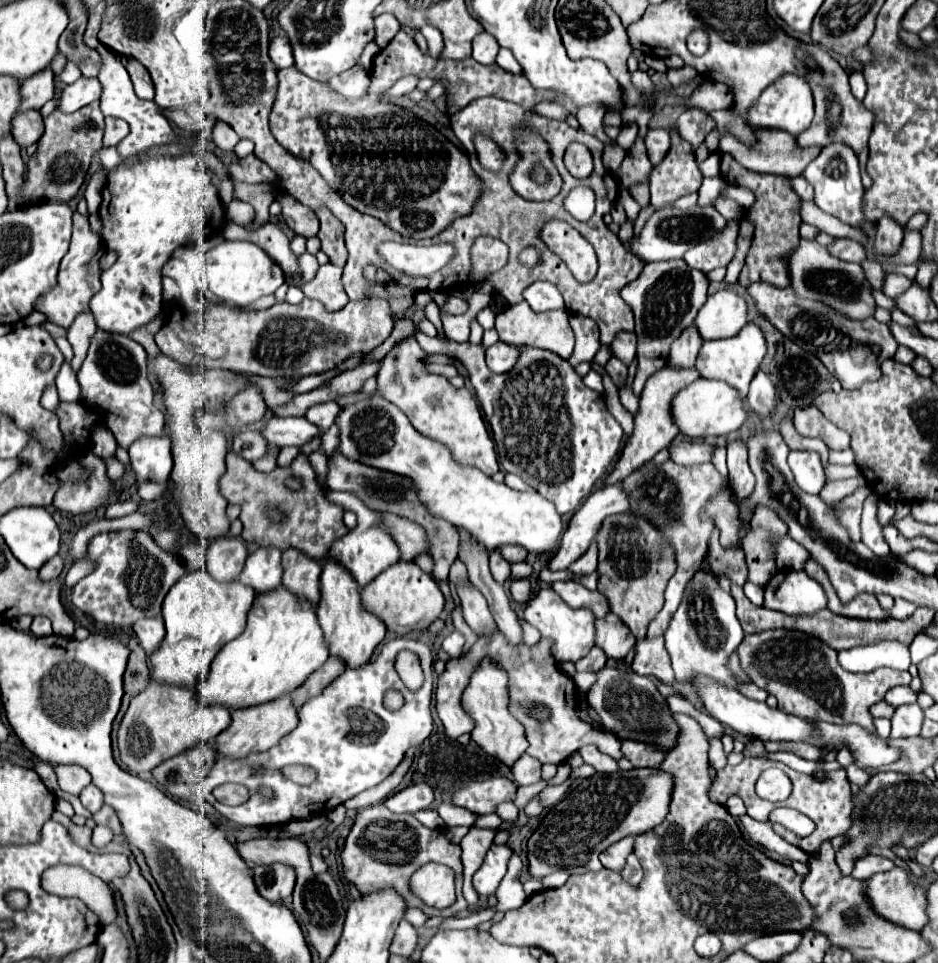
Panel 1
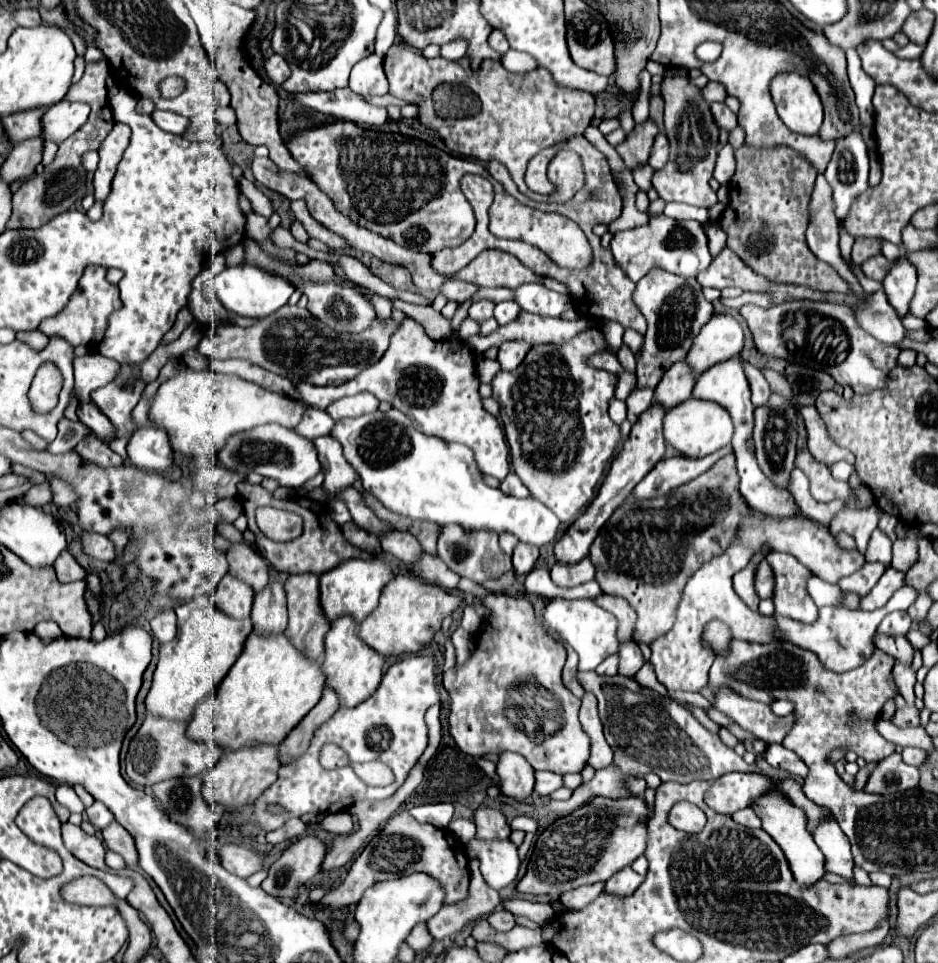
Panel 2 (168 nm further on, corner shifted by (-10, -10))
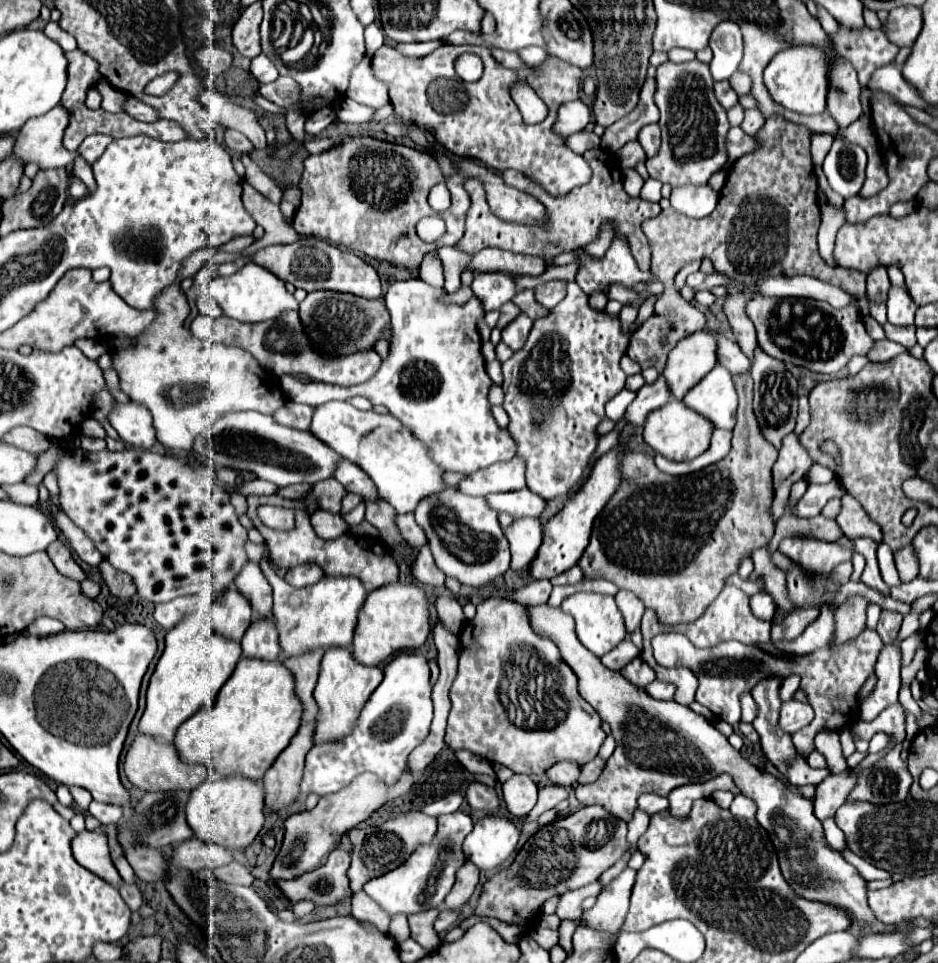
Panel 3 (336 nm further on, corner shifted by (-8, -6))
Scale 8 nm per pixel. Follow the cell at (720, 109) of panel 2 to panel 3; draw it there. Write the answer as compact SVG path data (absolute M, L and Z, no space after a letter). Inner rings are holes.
M727 80L715 82L715 96L717 96L717 100L721 102L721 106L725 110L729 110L737 102L737 94L735 94L735 90L731 88L731 84Z

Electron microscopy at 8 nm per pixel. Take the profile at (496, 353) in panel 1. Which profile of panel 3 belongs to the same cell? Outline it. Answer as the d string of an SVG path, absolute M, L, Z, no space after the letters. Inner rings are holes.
M519 314L513 322L509 322L503 328L503 342L511 350L519 350L525 344L525 338L529 336L529 330L533 326L533 320L527 314Z

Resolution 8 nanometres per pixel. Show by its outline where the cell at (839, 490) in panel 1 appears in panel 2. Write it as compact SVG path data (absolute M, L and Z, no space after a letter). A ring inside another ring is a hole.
M875 504L865 508L865 510L841 508L833 516L829 529L834 536L841 532L846 532L853 536L856 548L865 555L869 538L877 528L879 518L881 518L881 510Z

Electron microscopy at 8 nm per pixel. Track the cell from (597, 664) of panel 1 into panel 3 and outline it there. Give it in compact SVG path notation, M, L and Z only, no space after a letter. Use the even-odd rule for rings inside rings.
M625 638L619 646L615 646L611 652L607 652L605 656L601 656L601 662L607 668L611 668L611 670L621 670L625 664L629 664L639 654L641 654L641 650L629 638Z

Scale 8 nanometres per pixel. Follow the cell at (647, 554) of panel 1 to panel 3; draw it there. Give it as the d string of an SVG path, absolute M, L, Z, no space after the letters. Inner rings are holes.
M749 373L733 374L739 396L737 426L733 428L733 448L721 462L687 476L669 476L655 468L649 454L623 454L619 462L621 482L593 522L591 542L577 566L585 578L607 578L621 590L635 592L647 608L657 610L661 622L681 624L697 620L705 608L723 590L725 580L737 572L739 560L751 550L767 546L773 538L773 520L769 514L773 500L771 468L777 460L777 448L765 442L753 414L753 380Z

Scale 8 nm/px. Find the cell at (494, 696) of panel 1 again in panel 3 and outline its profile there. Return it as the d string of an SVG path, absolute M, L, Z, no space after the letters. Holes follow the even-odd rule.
M515 774L503 784L503 800L507 810L517 818L525 818L533 810L537 799L537 784L527 774Z

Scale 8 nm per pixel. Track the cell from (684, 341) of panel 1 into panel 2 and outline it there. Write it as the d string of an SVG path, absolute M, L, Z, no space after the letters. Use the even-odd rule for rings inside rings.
M679 360L667 370L663 380L655 388L655 400L661 402L665 408L673 408L679 402L691 398L695 382L697 382L697 372L691 366L687 366L685 360Z

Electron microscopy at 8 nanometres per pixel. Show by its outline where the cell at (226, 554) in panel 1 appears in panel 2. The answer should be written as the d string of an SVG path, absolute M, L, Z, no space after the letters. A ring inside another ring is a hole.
M225 574L221 584L217 586L217 592L213 594L213 604L233 618L247 618L251 614L253 594L253 588L247 586L243 580Z

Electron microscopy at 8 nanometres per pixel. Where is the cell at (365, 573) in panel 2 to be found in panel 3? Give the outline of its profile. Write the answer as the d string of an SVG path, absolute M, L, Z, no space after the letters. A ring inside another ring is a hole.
M261 562L261 570L265 572L265 578L273 586L273 618L275 628L279 632L279 646L281 652L277 660L283 664L287 658L313 652L317 648L333 648L343 646L349 648L357 624L357 614L367 598L367 592L355 576L349 578L335 578L325 576L313 586L305 588L293 588L283 578L279 578L269 562Z

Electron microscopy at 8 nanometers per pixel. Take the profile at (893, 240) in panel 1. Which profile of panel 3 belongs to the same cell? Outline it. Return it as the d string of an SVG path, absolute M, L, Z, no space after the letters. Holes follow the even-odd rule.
M891 286L889 300L887 300L887 318L891 324L897 326L911 326L915 318L915 302L909 298L909 292L905 288Z

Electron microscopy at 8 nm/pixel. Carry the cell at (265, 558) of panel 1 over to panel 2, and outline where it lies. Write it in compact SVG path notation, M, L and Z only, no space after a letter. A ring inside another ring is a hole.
M271 580L263 590L255 592L253 598L253 632L275 634L287 628L287 606L285 606L285 588L283 582Z

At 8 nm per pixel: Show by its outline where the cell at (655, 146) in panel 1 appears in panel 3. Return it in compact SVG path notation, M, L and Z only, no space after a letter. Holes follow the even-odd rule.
M647 124L647 126L643 126L643 128L641 128L641 132L639 132L639 136L637 136L637 140L639 140L639 144L643 146L643 150L645 150L647 158L649 158L649 156L653 156L653 154L657 154L659 144L661 144L659 124Z

